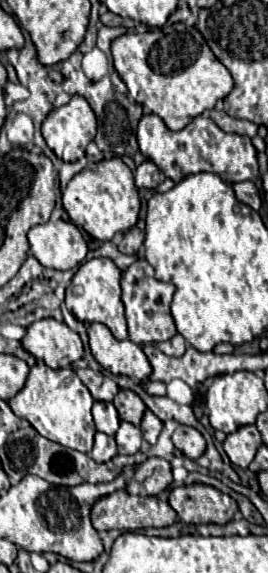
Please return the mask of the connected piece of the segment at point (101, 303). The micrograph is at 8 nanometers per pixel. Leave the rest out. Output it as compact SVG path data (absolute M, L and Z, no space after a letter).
M92 258L84 262L74 274L70 286L65 291L65 305L82 322L100 322L110 328L118 340L128 338L124 304L120 298L120 270L110 258Z

